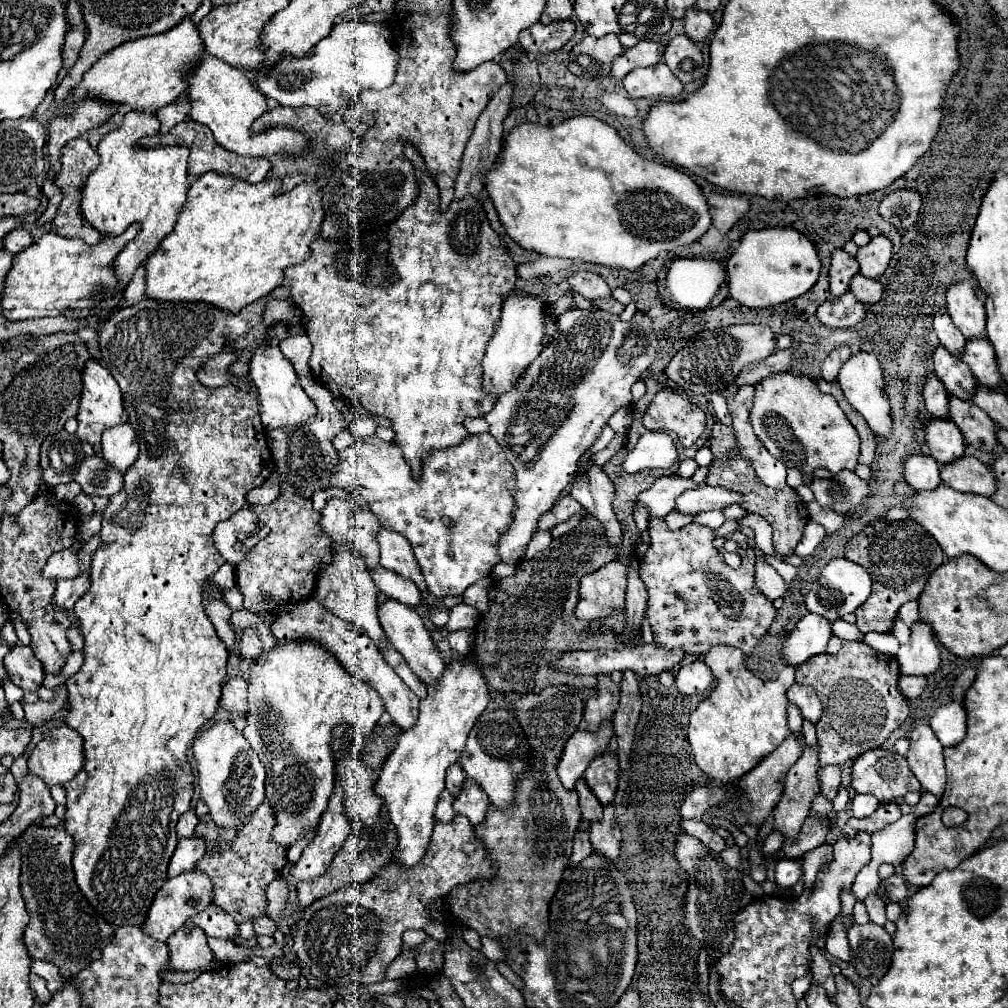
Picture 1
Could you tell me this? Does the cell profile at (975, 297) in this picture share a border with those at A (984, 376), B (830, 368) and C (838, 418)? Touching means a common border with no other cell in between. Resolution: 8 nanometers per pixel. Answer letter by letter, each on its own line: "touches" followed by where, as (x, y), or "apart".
A: touches (976, 336)
B: apart
C: apart

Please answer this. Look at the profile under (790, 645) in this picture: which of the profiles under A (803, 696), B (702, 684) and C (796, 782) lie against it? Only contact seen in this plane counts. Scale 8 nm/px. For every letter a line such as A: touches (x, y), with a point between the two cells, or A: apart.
A: apart
B: apart
C: apart

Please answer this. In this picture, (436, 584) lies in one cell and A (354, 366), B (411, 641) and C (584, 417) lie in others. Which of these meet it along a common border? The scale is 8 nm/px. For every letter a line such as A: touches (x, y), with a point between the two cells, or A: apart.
A: touches (424, 457)
B: apart
C: touches (511, 492)

